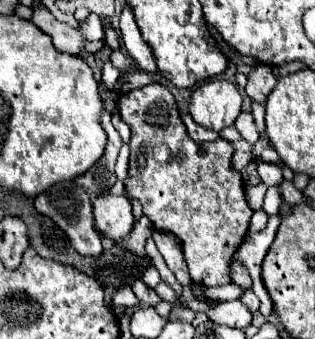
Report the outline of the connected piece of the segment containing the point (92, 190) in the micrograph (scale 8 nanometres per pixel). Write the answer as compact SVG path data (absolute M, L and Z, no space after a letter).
M106 111L102 113L102 125L108 133L108 143L106 143L104 155L84 175L74 179L74 183L78 183L78 187L84 187L92 199L94 199L94 195L102 195L102 191L110 191L110 187L116 183L114 165L116 165L118 151L122 145L122 139L120 139L118 131L112 127L110 115Z

